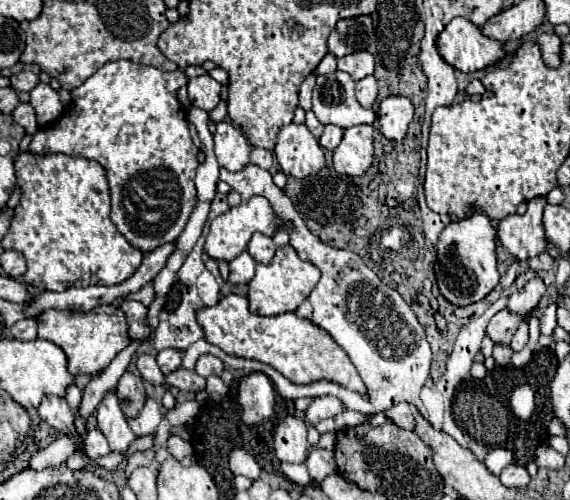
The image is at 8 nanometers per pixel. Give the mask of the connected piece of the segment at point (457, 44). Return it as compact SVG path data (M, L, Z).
M454 18L436 38L440 56L460 72L484 70L504 56L502 44L484 36L466 18Z

